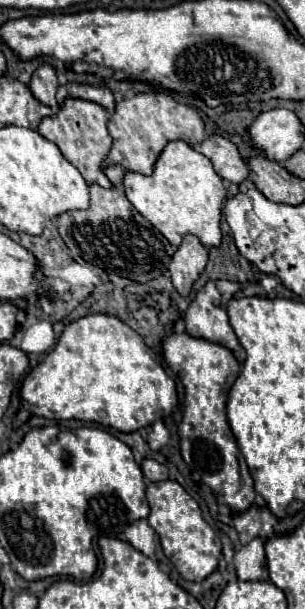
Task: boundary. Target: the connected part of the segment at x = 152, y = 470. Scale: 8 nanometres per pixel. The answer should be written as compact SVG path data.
M145 459L141 463L141 469L143 469L143 475L149 479L149 481L165 481L167 479L167 467L153 461L153 459Z

